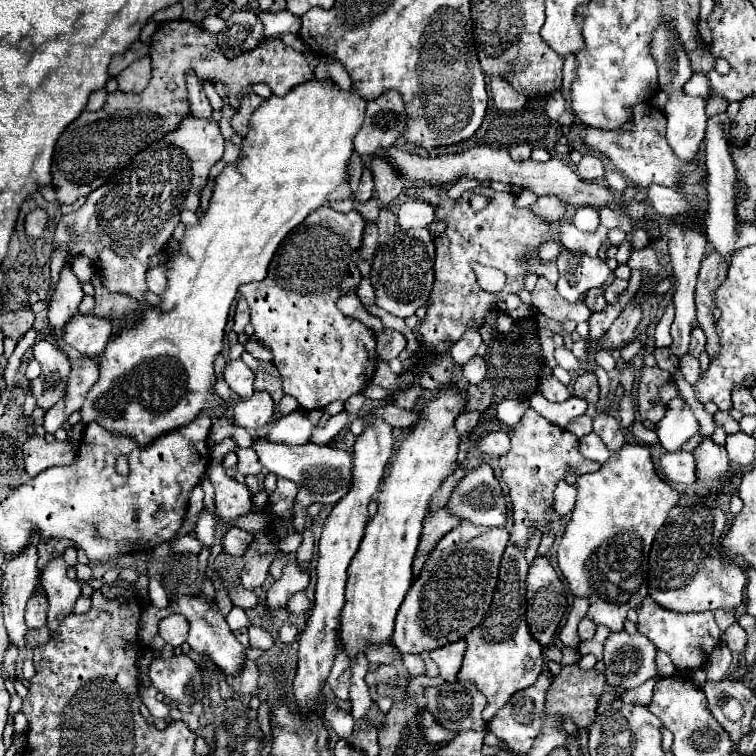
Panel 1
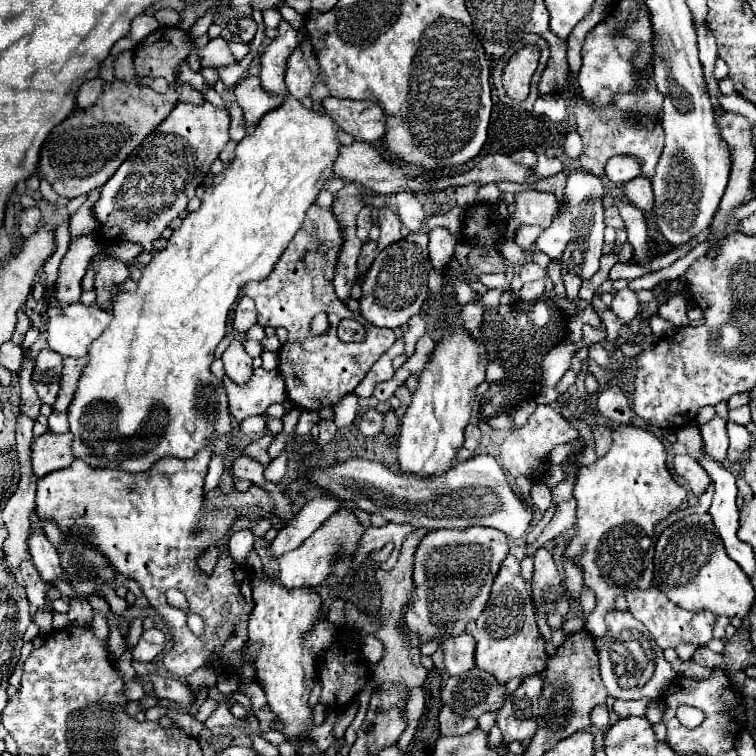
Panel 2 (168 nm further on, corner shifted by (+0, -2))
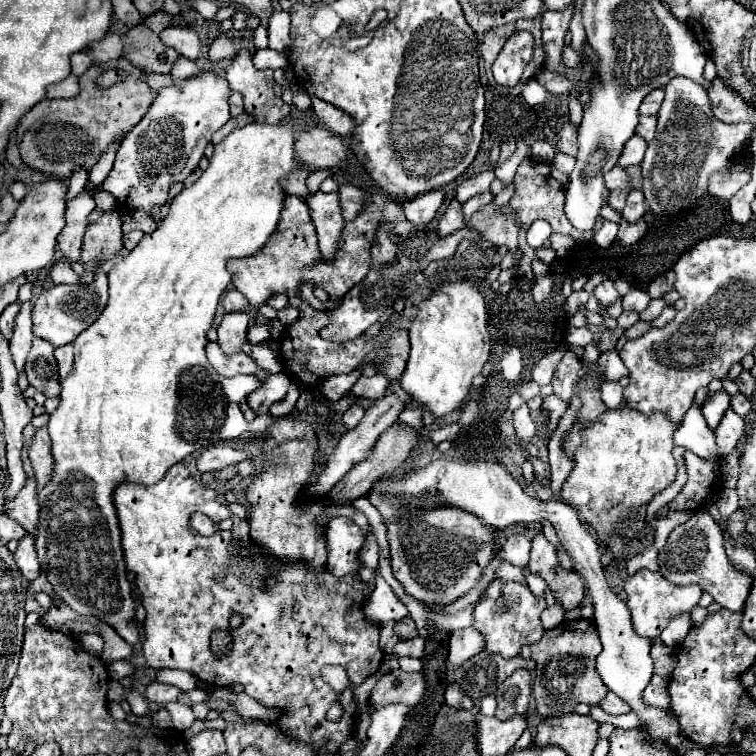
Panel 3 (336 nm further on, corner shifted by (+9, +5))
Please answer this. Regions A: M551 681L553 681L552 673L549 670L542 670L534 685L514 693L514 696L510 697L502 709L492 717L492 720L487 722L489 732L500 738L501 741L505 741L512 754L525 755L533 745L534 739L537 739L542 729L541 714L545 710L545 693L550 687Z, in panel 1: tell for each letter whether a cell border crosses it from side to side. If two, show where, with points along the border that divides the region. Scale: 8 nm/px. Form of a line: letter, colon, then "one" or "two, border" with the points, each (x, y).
A: one

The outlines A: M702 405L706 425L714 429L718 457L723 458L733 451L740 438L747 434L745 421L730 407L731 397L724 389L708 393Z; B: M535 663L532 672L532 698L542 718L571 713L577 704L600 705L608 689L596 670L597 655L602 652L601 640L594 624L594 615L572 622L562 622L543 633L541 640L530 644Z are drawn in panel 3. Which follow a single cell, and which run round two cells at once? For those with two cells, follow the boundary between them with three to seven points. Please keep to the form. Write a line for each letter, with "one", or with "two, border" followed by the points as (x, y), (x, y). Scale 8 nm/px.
A: two, border (730, 407), (722, 414), (715, 429)
B: one

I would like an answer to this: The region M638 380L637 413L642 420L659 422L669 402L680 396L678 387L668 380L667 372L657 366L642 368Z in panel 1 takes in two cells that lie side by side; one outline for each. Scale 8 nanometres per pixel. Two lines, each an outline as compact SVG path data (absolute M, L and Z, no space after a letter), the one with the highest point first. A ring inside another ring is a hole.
M644 367L638 375L637 386L637 413L642 420L651 423L663 419L666 406L659 401L658 393L666 384L668 374L660 367Z
M669 380L661 387L660 392L658 393L659 401L661 401L664 406L668 406L669 402L672 402L674 398L679 396L677 385L674 385L674 383L671 383Z

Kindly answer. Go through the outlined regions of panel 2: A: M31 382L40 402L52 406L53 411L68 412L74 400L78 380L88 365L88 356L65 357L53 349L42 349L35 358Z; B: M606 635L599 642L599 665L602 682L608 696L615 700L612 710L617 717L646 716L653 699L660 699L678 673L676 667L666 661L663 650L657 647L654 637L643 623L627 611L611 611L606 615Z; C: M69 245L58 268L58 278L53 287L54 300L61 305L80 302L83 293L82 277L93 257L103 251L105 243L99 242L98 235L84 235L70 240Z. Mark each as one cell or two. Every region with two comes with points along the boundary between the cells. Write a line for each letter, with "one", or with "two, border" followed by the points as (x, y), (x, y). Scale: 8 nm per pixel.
A: two, border (63, 358), (59, 389), (52, 405)
B: two, border (615, 699), (637, 699), (643, 697), (650, 697), (652, 699)
C: one

